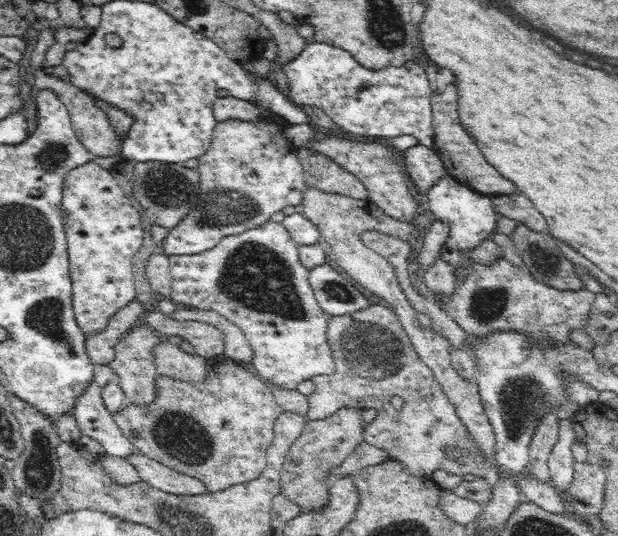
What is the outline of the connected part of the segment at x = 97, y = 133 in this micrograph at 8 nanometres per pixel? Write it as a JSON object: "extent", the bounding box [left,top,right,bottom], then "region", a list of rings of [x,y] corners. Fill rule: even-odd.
{"extent":[34,69,120,157],"region":[[[38,69],[34,75],[38,87],[50,87],[50,91],[54,89],[61,103],[68,108],[69,121],[72,123],[73,131],[76,132],[78,139],[84,144],[88,152],[94,157],[112,157],[119,153],[120,142],[118,142],[118,136],[114,134],[104,112],[94,105],[94,99],[84,95],[83,91],[80,91],[74,85],[70,85],[65,79],[58,81],[52,76],[44,75],[42,69]]]}

